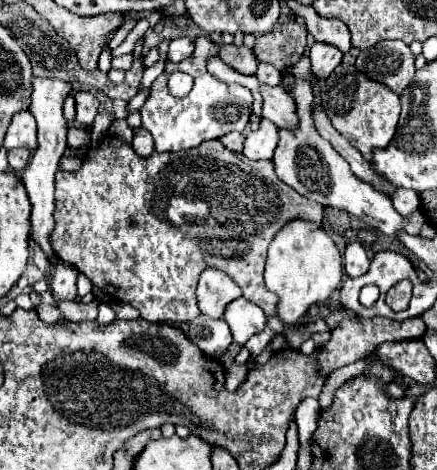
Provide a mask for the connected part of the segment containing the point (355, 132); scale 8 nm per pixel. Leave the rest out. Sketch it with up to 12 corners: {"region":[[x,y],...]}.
{"region":[[340,64],[320,92],[332,126],[372,162],[400,98]]}

